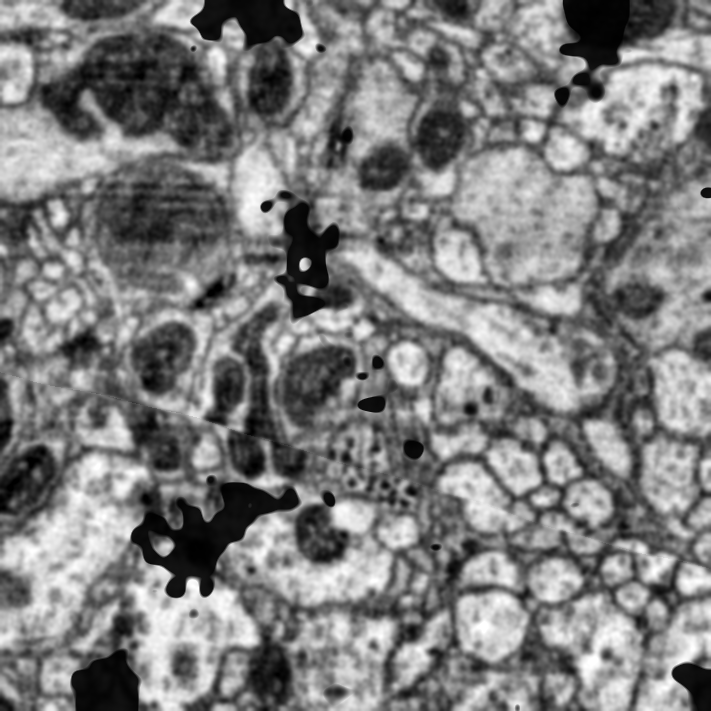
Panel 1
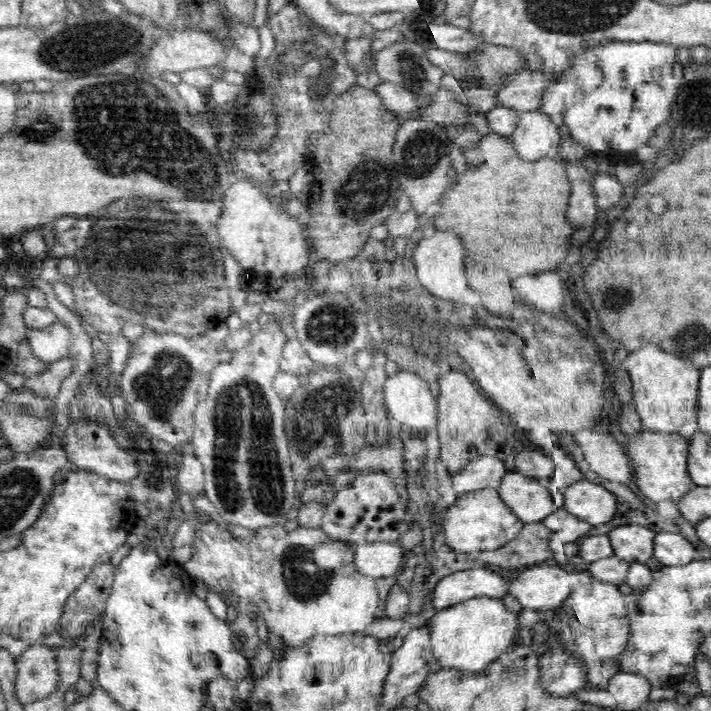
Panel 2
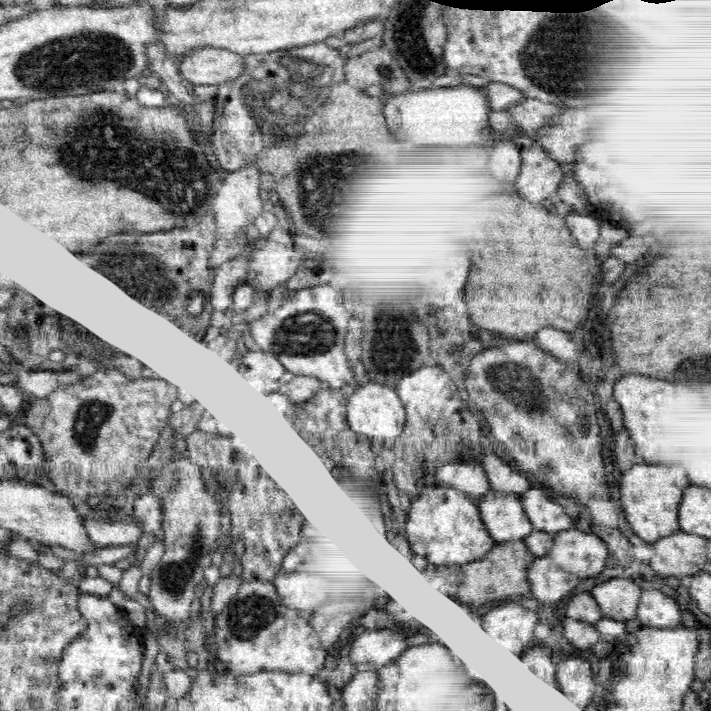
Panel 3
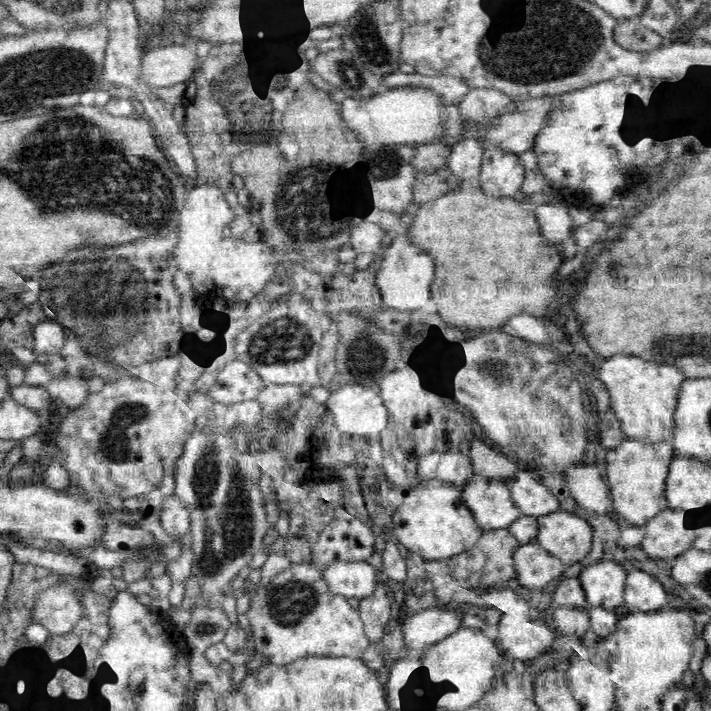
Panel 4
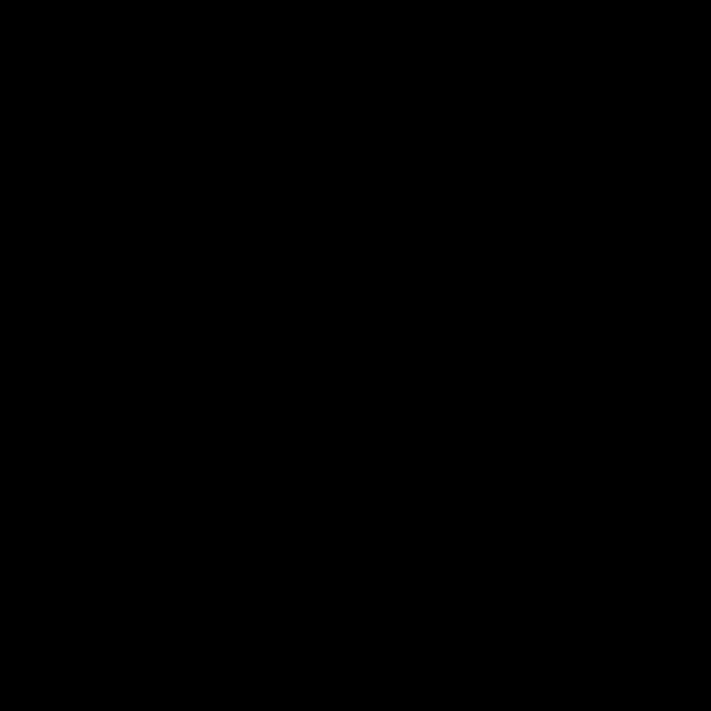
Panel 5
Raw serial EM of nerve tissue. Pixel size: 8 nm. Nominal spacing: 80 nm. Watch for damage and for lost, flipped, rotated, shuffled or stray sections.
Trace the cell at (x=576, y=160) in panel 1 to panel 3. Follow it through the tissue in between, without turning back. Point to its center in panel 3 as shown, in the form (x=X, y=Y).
(x=540, y=174)

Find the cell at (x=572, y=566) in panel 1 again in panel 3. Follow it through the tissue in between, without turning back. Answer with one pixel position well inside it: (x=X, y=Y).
(x=510, y=628)

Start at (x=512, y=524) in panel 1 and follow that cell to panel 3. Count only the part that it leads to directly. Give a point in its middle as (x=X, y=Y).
(x=446, y=528)

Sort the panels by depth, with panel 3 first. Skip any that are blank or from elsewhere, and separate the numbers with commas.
3, 4, 2, 1

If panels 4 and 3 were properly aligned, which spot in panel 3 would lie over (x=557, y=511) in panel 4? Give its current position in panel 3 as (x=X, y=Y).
(x=567, y=529)

